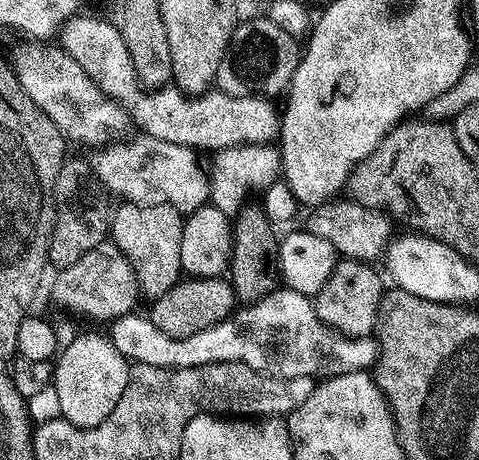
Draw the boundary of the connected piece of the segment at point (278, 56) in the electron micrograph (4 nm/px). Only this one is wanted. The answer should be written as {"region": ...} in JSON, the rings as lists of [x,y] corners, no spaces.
{"region":[[[269,17],[238,22],[223,53],[223,61],[219,61],[216,90],[231,97],[274,97],[280,91],[282,94],[293,80],[302,54],[303,47],[299,39],[278,27]]]}

